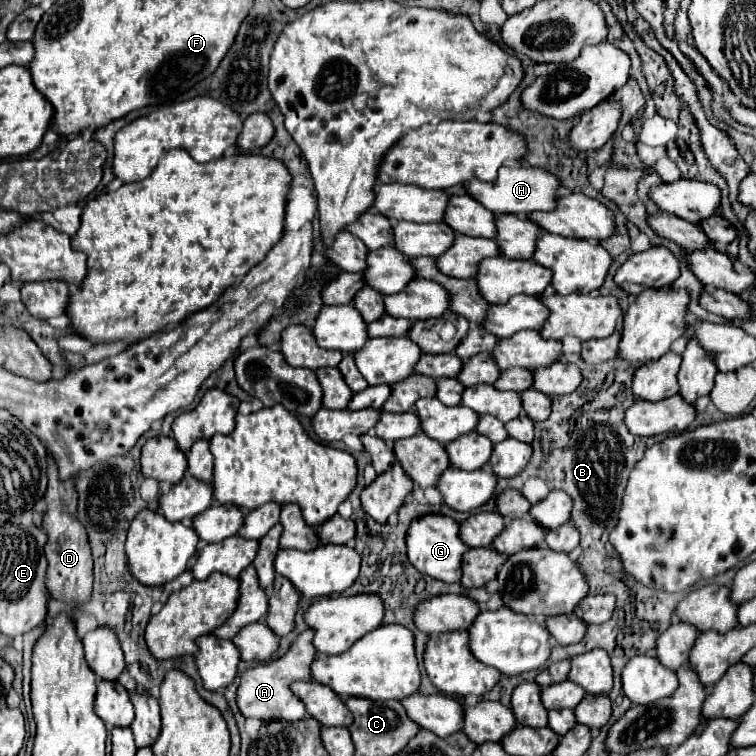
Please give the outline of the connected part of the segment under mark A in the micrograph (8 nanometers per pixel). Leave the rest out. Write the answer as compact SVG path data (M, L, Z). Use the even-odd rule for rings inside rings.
M310 628L304 630L294 640L290 650L282 658L278 658L274 662L268 662L268 664L260 664L256 668L250 668L240 676L238 708L246 718L254 716L254 718L260 718L260 720L266 720L266 722L268 720L296 722L300 718L306 718L306 708L302 706L302 702L298 702L298 698L294 698L294 694L290 690L290 684L296 682L296 680L310 680L312 678L310 664L316 658L312 638L314 638L314 630L310 630Z

